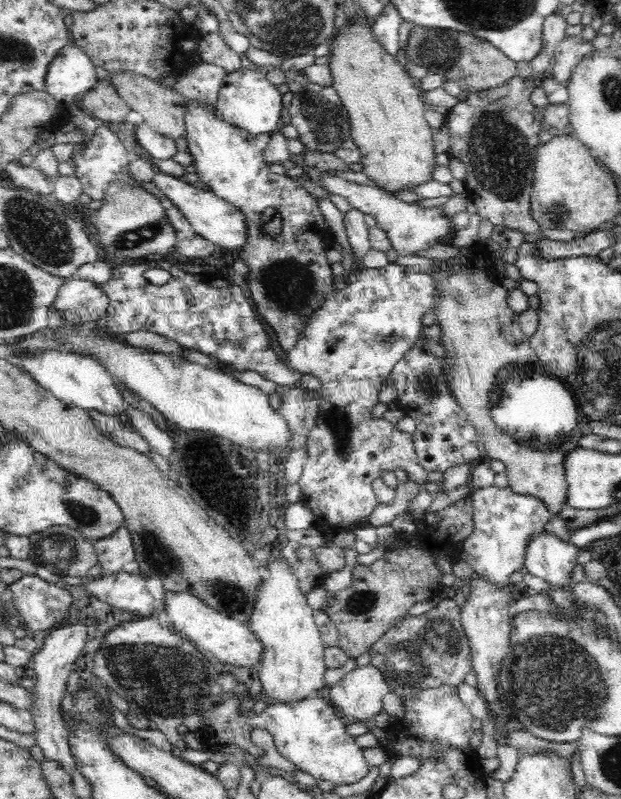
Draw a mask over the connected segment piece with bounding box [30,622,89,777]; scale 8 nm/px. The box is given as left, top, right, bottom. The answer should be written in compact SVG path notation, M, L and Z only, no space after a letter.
M64 622L62 625L60 625L60 628L54 628L54 630L48 633L48 636L46 636L46 639L44 641L43 647L33 655L34 666L36 666L35 678L38 678L38 684L35 684L36 688L34 688L34 692L36 692L34 696L36 696L36 706L38 706L38 708L36 708L34 712L31 712L31 706L30 706L30 713L32 713L32 720L34 720L33 733L36 739L36 744L44 751L44 756L46 759L53 760L54 762L60 762L60 767L62 767L62 769L65 772L68 772L71 775L71 777L74 777L76 773L79 773L79 771L77 770L76 761L74 761L72 758L72 749L69 748L69 744L68 744L68 729L66 729L66 724L63 720L63 714L61 713L62 703L60 702L60 694L62 694L62 692L66 692L65 690L68 681L68 675L71 673L71 671L74 671L74 669L78 666L79 654L84 649L84 644L86 643L86 641L88 641L88 632L89 630L86 630L86 624L82 624L82 622L78 622L78 624L68 624Z

